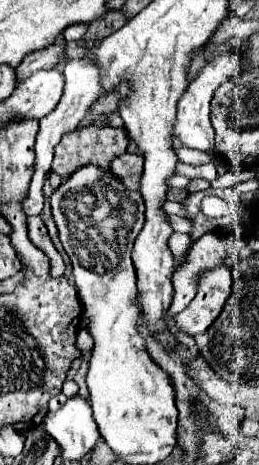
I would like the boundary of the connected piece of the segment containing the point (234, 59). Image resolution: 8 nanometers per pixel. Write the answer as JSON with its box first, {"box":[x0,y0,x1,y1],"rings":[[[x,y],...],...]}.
{"box":[171,54,243,161],"rings":[[[219,54],[219,58],[215,58],[215,62],[205,64],[205,68],[185,88],[183,98],[179,98],[177,118],[175,118],[175,126],[171,130],[173,138],[181,140],[181,144],[187,148],[211,152],[218,161],[222,161],[214,150],[215,132],[213,132],[213,126],[209,122],[209,102],[211,102],[215,88],[219,88],[223,82],[227,82],[227,78],[239,74],[239,66],[243,66],[243,58],[239,58],[239,54]]]}

